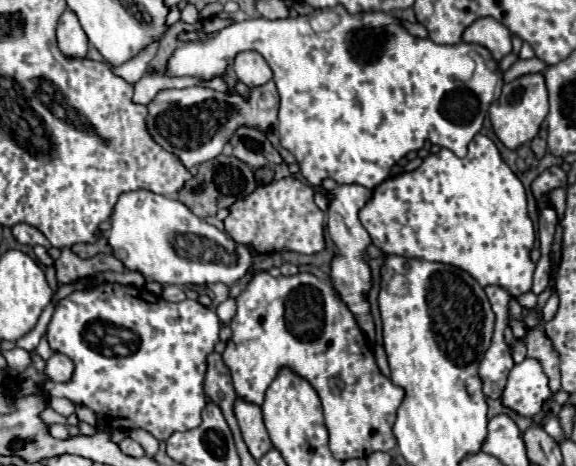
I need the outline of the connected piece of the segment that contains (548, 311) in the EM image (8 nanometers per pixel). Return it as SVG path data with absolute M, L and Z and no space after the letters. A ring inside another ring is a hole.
M553 286L553 288L551 288L551 296L549 296L547 304L543 306L543 320L545 320L545 322L551 320L551 318L555 316L557 306L559 306L559 298L557 298L557 294L555 294L555 286Z

